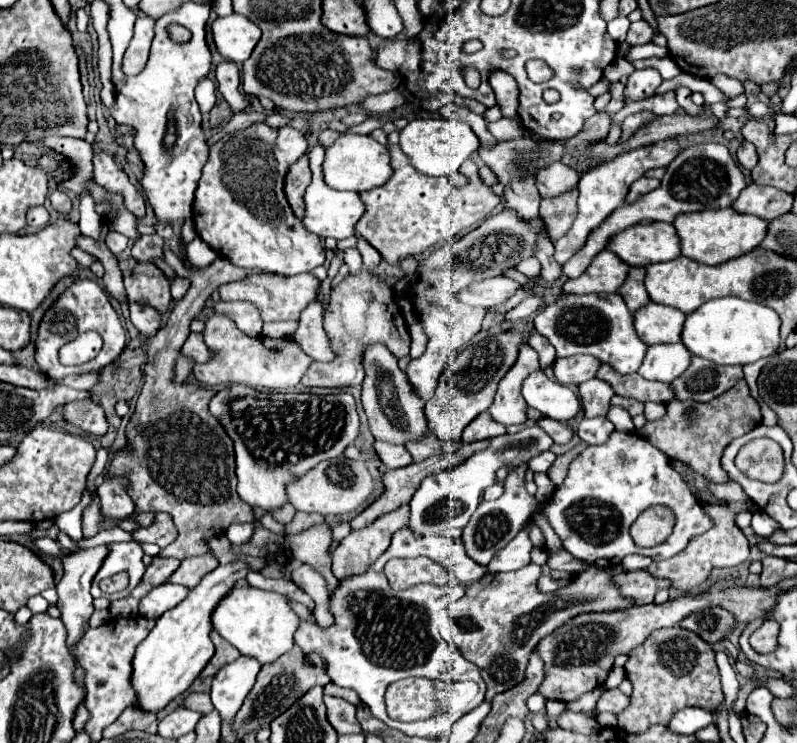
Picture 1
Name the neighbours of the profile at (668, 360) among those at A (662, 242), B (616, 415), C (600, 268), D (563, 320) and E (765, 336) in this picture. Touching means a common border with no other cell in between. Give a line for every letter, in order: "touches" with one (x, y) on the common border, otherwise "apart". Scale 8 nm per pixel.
A: apart
B: apart
C: apart
D: touches (643, 359)
E: touches (686, 347)

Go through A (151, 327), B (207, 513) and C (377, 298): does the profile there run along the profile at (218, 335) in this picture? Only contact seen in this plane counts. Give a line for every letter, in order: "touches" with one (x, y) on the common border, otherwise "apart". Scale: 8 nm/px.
A: apart
B: touches (205, 386)
C: touches (304, 373)

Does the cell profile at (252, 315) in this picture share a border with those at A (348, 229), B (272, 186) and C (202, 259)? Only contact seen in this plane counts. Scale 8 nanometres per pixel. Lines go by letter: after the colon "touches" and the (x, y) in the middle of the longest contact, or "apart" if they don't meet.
A: apart
B: apart
C: apart

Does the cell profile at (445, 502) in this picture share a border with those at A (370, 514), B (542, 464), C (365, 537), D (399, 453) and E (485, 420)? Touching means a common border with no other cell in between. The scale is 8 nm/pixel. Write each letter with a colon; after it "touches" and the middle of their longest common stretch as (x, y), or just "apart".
A: touches (447, 469)
B: touches (537, 455)
C: touches (408, 515)
D: apart
E: touches (497, 435)

